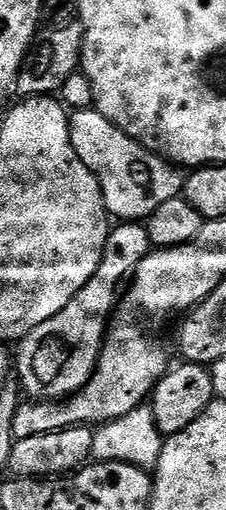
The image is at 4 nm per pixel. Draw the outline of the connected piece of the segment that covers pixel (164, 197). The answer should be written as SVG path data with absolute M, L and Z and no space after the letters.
M76 110L70 121L73 149L77 149L77 157L97 177L108 215L119 221L146 221L165 201L180 198L185 187L184 176L179 176L175 172L178 170L162 155L154 155L137 140L130 139L100 111Z

